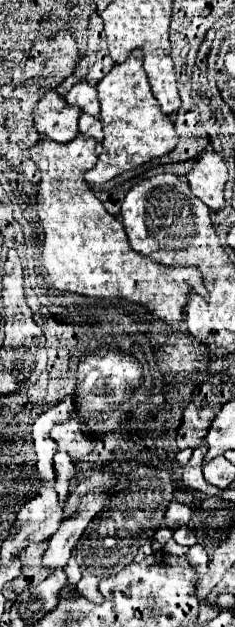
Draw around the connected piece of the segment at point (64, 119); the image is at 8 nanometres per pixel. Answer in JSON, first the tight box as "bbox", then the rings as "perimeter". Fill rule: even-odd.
{"bbox":[34,89,82,143],"perimeter":[[[48,89],[34,107],[34,125],[38,133],[44,133],[42,137],[66,143],[78,133],[80,113],[82,111],[74,105],[68,105],[66,99],[56,93],[56,89]]]}

